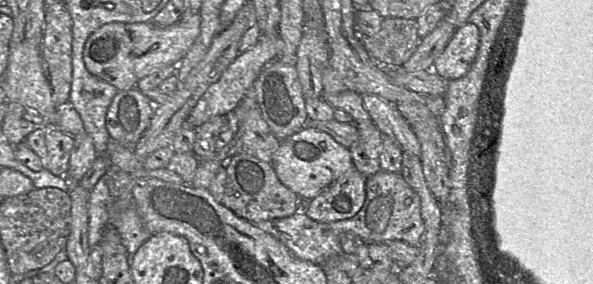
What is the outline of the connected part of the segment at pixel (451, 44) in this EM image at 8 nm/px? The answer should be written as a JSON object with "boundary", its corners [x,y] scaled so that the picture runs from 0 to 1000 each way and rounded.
{"boundary":[[[784,81],[771,99],[745,180],[735,204],[730,250],[750,285],[781,271],[801,211],[809,144],[804,92]]]}

